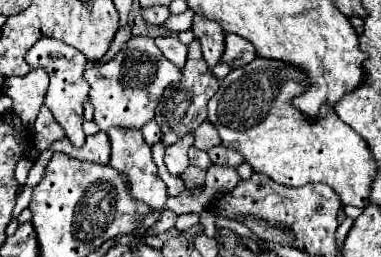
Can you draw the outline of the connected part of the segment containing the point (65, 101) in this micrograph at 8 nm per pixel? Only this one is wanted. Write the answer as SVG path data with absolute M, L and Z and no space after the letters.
M41 39L39 43L35 43L35 47L31 47L27 51L25 59L33 69L43 67L49 73L51 83L49 83L49 89L45 95L45 105L51 109L55 121L63 127L65 137L71 141L71 145L83 147L83 143L85 143L85 133L81 127L83 125L83 103L87 99L87 93L89 93L89 87L83 79L83 71L87 65L85 55L81 51L77 51L75 47L59 43L55 39Z

